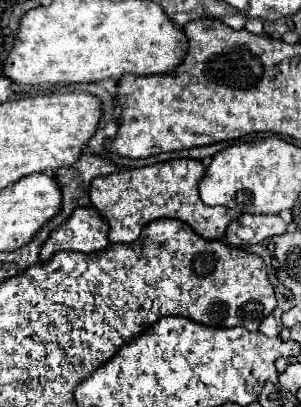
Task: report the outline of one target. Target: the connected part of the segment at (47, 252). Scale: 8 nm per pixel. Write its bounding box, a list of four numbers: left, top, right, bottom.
[39,207,109,261]

